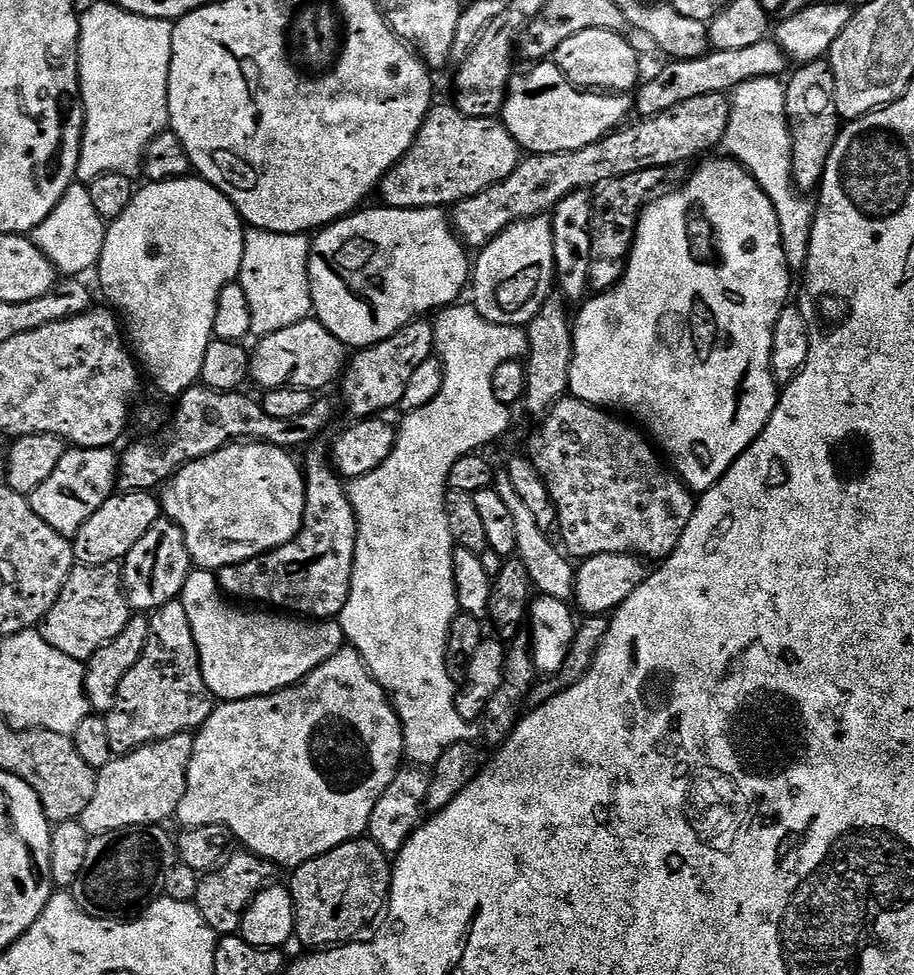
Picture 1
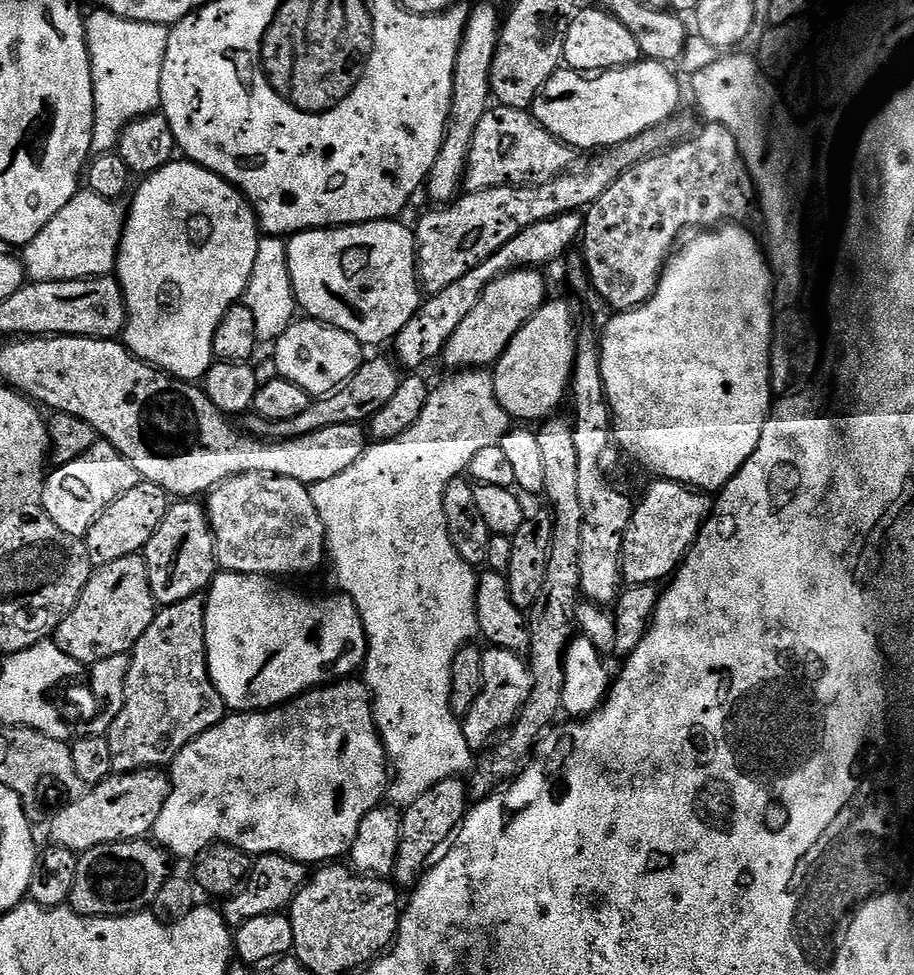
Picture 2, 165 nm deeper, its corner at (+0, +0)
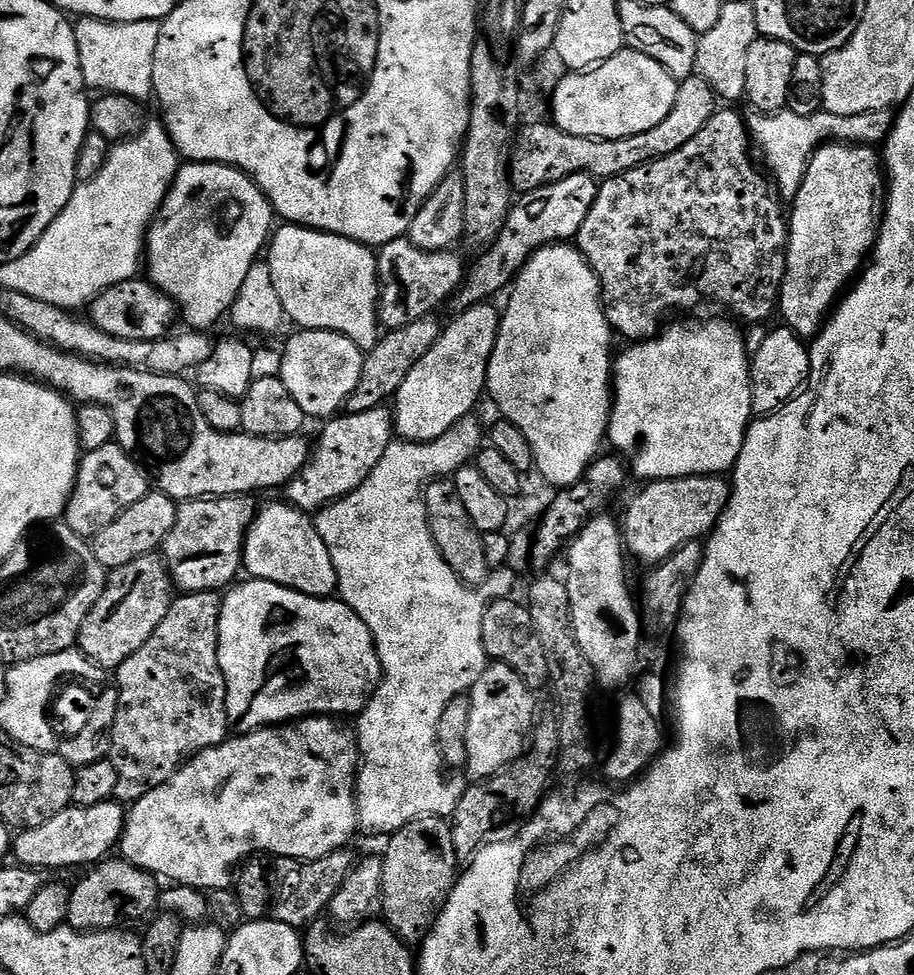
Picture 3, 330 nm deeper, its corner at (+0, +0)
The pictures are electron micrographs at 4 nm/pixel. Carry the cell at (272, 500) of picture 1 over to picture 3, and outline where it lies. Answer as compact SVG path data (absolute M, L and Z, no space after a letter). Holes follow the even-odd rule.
M287 502L281 504L268 504L257 511L252 524L244 534L244 547L242 549L242 568L251 579L265 580L292 588L295 592L301 592L307 596L331 597L337 591L336 571L334 562L330 558L330 550L326 542L318 534L313 517L309 513L301 512L293 508Z

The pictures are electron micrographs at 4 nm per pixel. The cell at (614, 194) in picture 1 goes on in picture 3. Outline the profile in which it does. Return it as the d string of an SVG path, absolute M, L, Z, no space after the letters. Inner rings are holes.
M718 110L712 115L710 122L706 122L706 126L702 130L698 130L698 134L694 134L694 138L690 138L690 142L686 142L686 146L682 146L682 150L674 150L674 154L666 154L666 158L651 160L649 164L643 164L634 170L626 170L626 174L618 174L600 184L598 194L594 198L594 206L590 206L590 214L586 214L586 222L582 222L582 230L577 234L574 244L584 255L592 272L598 278L604 317L608 320L613 333L620 335L621 332L628 342L649 339L661 331L662 325L669 319L667 316L671 312L684 311L684 314L688 314L691 313L688 312L691 308L696 308L699 304L706 303L707 300L713 300L714 303L729 308L737 317L732 316L737 321L744 320L745 325L763 324L773 319L772 311L775 308L777 311L784 286L790 224L786 219L785 209L784 212L780 209L782 197L776 191L775 183L763 171L760 173L756 169L756 164L752 161L752 152L754 156L754 148L750 143L750 133L745 117L743 115L740 117L736 112Z

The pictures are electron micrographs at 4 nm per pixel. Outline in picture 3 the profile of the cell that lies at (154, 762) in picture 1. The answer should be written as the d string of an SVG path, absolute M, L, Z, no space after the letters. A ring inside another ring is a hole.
M115 799L107 800L96 806L86 806L78 808L69 806L60 812L50 822L42 822L42 826L37 828L25 828L19 833L20 836L14 840L14 856L16 852L15 863L25 868L34 868L37 870L49 870L48 868L76 868L79 864L91 866L100 863L109 855L108 852L117 847L121 836L124 835L124 821L126 819L125 805L116 804Z

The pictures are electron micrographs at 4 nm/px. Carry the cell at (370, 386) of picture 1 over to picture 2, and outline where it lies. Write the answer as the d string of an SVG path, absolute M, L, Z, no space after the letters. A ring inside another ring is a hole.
M567 212L549 220L534 222L532 226L526 226L524 230L514 234L514 238L506 242L500 250L490 254L486 262L474 266L474 270L466 270L466 274L462 274L458 282L446 286L446 290L431 293L421 303L414 318L410 318L410 322L406 322L406 326L402 326L402 330L396 335L394 347L396 347L397 357L395 356L395 359L401 365L404 363L408 370L420 370L423 364L430 363L435 356L437 359L443 353L444 347L448 345L448 340L454 334L454 330L462 326L462 318L466 318L466 314L470 314L470 310L478 306L478 298L486 290L486 286L490 286L490 282L494 282L505 272L522 268L535 269L537 266L544 266L540 264L554 263L559 256L567 257L570 252L568 247L575 240L577 243L581 236L582 216L580 212Z

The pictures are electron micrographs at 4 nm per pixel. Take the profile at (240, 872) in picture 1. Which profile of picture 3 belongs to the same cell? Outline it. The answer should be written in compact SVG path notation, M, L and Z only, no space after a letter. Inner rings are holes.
M351 851L331 852L311 862L301 862L280 858L274 864L274 883L272 884L271 915L278 922L297 930L307 929L308 925L319 921L325 915L328 904L338 892L344 878L352 869L354 856Z

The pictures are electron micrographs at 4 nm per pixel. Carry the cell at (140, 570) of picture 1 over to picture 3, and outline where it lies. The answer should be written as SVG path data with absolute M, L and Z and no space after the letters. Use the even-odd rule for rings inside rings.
M247 495L218 496L202 500L186 500L177 507L174 528L170 530L162 545L162 559L164 567L168 569L168 579L181 593L224 590L237 579L236 571L239 573L242 568L244 534L258 511L258 504L252 500L255 499Z

